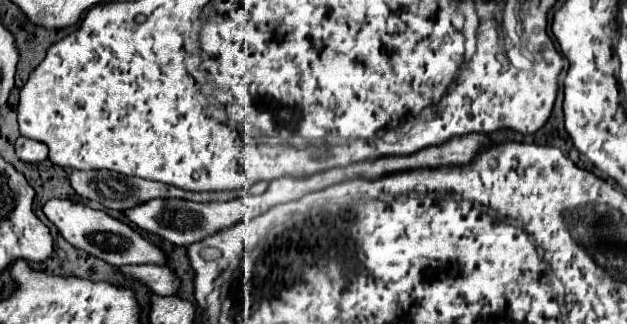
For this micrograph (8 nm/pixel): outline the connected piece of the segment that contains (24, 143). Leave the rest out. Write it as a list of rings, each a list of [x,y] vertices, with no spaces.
[[[18,137],[16,139],[16,155],[26,163],[40,163],[48,157],[48,147],[40,141]]]

